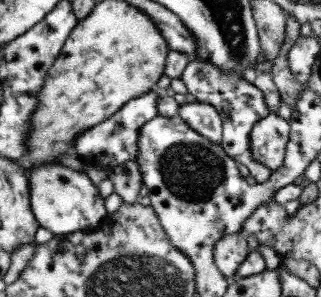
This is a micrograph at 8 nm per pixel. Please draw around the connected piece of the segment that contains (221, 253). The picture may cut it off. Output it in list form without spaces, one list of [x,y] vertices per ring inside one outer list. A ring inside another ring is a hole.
[[[240,231],[219,239],[213,245],[213,262],[217,270],[228,281],[236,274],[237,267],[248,253],[246,238],[246,234]]]

